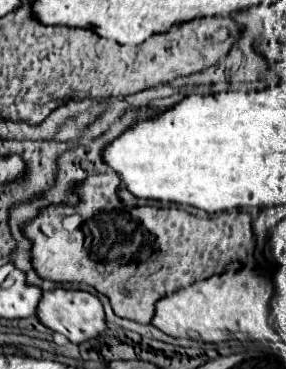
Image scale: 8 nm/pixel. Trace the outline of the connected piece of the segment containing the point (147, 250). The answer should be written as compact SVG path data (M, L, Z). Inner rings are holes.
M111 171L107 175L111 177L103 177L103 181L89 175L77 183L79 203L75 207L67 203L43 207L35 219L23 225L23 235L31 241L31 265L39 277L57 283L87 283L111 299L119 317L151 323L155 303L163 295L213 273L239 271L249 261L253 215L247 211L215 213L211 221L201 221L201 217L175 207L123 207L115 193L119 179ZM71 215L79 217L73 231L63 223Z

